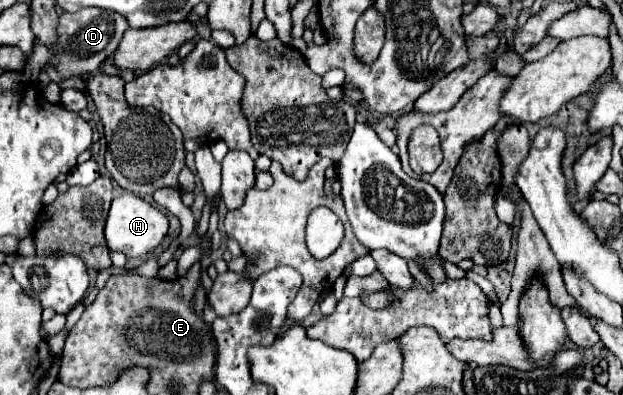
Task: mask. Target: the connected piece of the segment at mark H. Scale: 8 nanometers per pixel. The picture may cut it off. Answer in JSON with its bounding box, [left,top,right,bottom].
[105,192,169,256]

